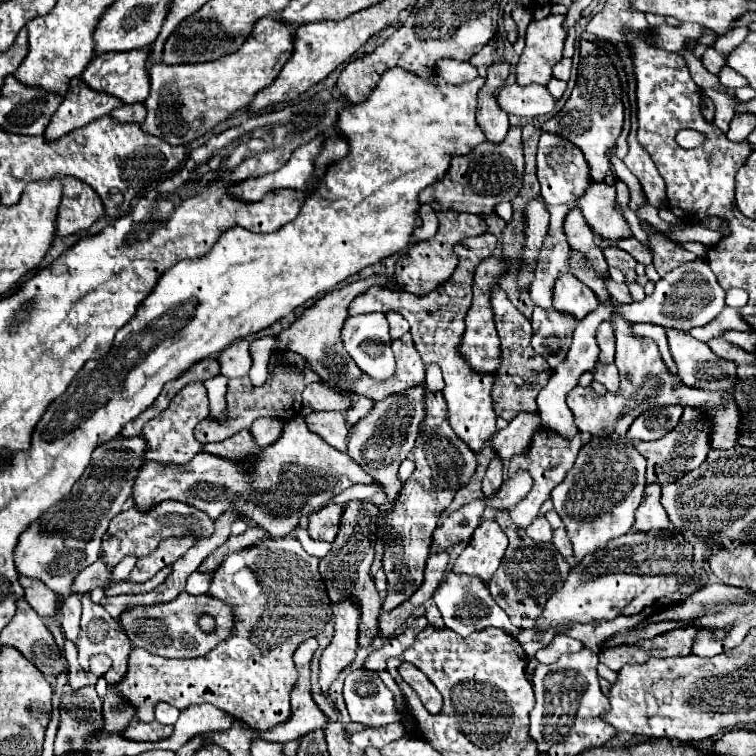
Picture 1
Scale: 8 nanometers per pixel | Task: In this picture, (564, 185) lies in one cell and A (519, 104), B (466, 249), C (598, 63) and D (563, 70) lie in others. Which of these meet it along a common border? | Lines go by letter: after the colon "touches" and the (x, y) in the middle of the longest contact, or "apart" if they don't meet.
A: apart
B: apart
C: touches (577, 147)
D: apart

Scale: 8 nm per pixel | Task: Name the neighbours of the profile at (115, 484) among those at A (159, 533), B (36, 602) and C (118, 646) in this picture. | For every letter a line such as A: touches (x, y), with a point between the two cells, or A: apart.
A: touches (106, 530)
B: touches (42, 582)
C: touches (80, 617)

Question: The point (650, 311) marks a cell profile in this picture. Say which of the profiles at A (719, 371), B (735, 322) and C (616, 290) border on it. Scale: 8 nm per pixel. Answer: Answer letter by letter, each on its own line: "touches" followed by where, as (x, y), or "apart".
A: touches (678, 329)
B: touches (709, 322)
C: touches (625, 303)

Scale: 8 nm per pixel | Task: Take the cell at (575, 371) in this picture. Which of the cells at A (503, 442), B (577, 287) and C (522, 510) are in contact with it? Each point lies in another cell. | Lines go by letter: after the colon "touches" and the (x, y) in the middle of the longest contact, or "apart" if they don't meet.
A: touches (540, 419)
B: touches (589, 312)
C: touches (558, 433)

